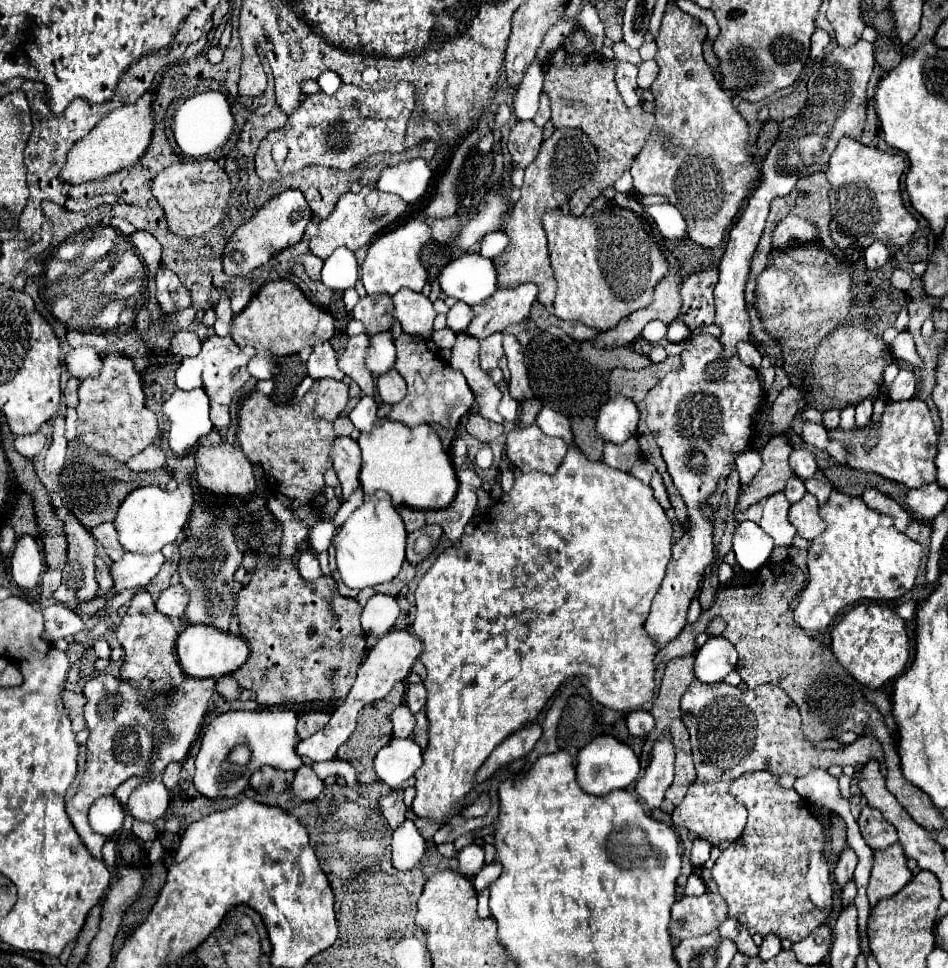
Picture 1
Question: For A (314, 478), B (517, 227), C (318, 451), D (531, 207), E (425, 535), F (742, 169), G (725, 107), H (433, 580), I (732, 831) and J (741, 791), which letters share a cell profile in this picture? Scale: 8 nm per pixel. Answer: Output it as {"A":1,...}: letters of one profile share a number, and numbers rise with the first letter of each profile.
{"A":1,"B":2,"C":1,"D":2,"E":3,"F":4,"G":4,"H":5,"I":6,"J":7}

